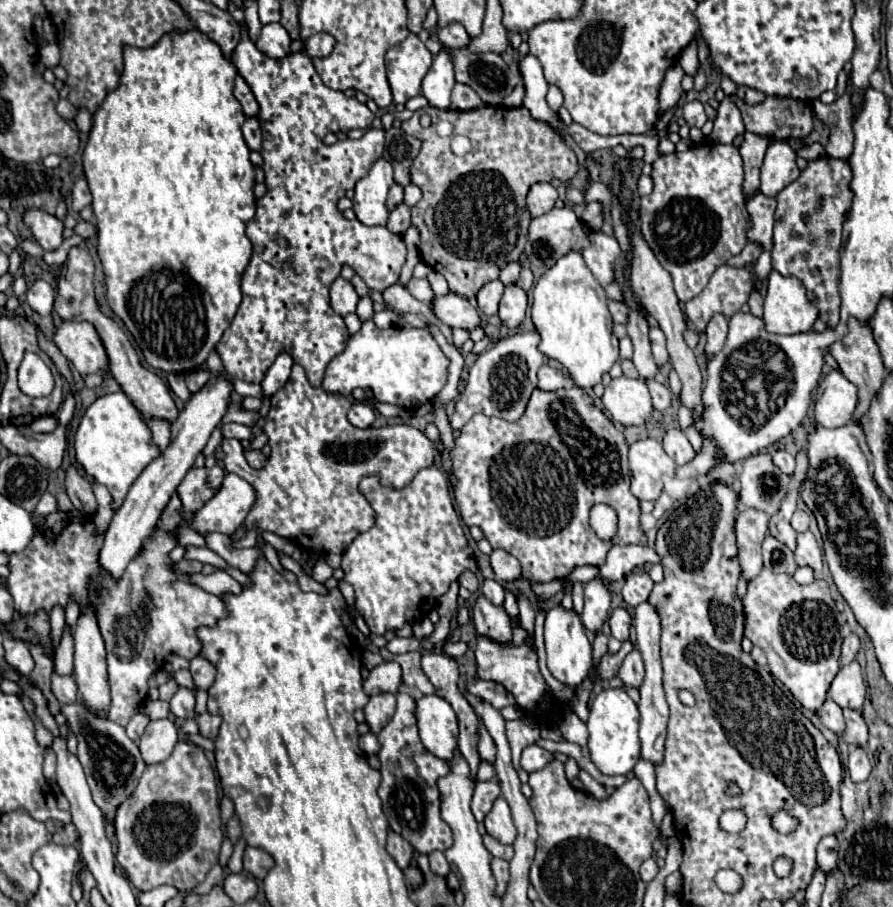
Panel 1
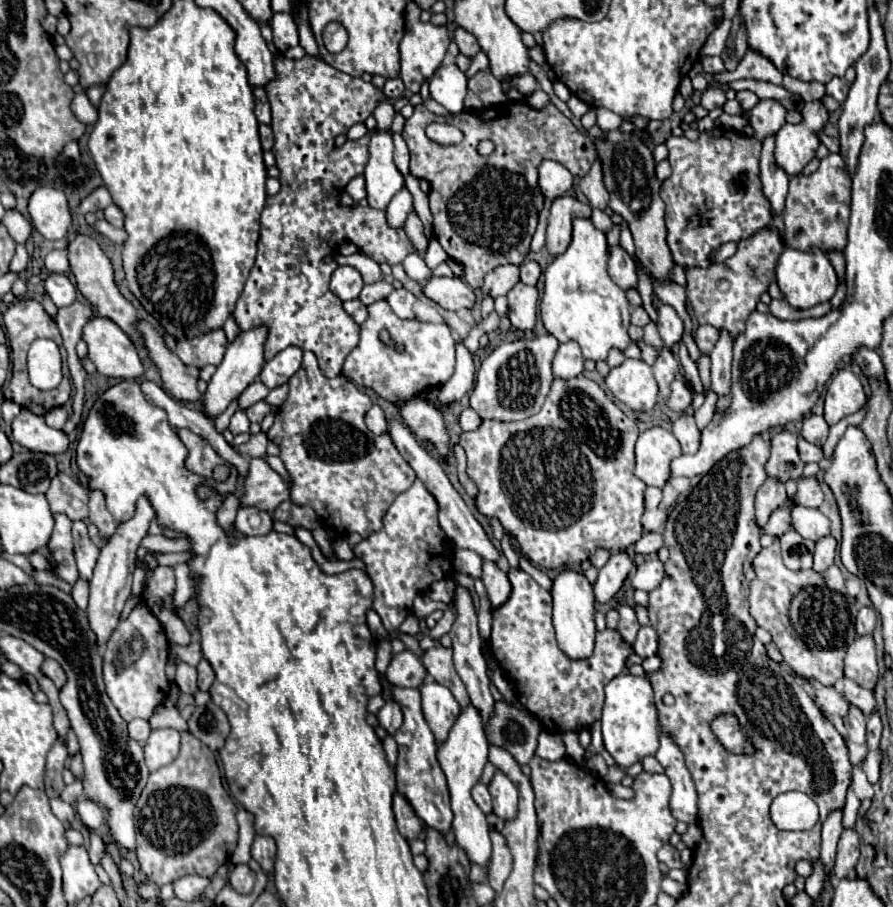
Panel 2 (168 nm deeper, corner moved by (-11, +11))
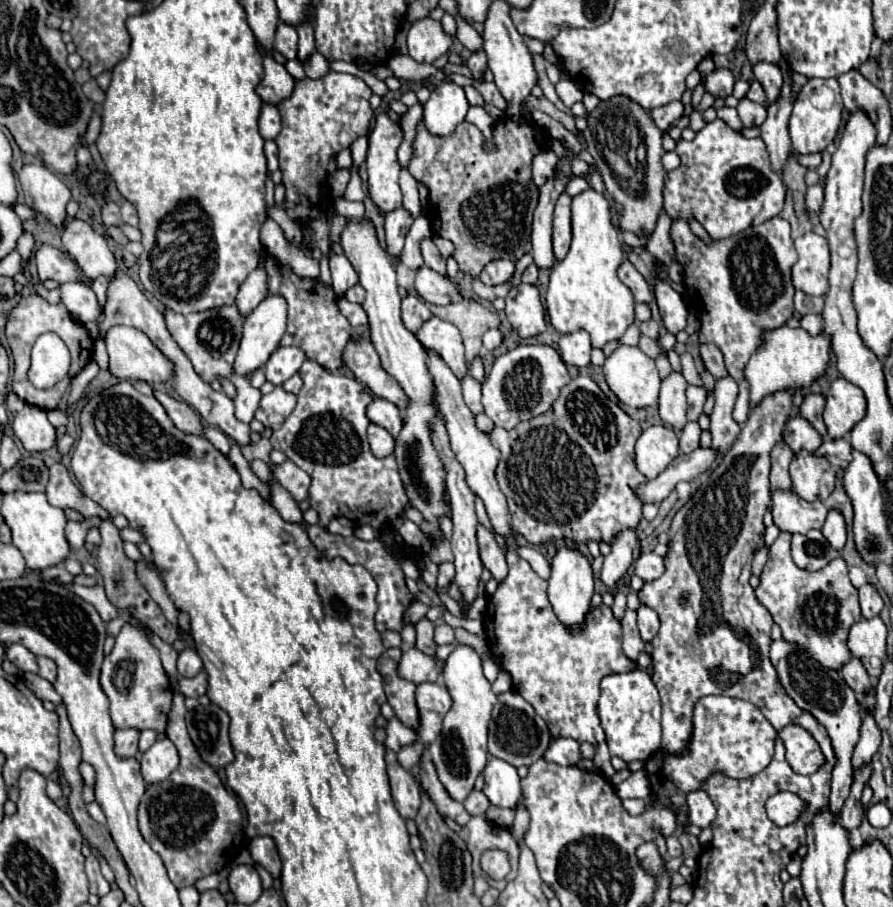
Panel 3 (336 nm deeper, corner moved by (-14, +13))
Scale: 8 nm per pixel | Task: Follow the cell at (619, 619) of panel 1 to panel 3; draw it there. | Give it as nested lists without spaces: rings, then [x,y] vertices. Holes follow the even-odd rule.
[[[626,610],[624,618],[622,618],[622,648],[624,648],[624,654],[634,662],[636,662],[638,654],[644,650],[644,642],[636,628],[636,612],[634,610]]]

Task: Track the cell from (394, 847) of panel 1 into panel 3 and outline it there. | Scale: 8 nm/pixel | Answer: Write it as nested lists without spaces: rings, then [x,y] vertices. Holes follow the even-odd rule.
[[[388,750],[386,752],[386,768],[388,768],[388,776],[390,776],[390,788],[392,788],[392,798],[394,798],[394,806],[400,812],[400,816],[404,820],[416,818],[418,808],[420,808],[420,786],[414,780],[414,776],[410,772],[406,772],[398,760],[396,760],[396,752]]]

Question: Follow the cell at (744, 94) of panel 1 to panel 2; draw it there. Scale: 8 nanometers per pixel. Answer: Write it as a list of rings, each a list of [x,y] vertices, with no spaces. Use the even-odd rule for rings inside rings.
[[[749,48],[745,52],[745,56],[741,58],[737,70],[713,74],[713,78],[719,84],[723,84],[723,86],[727,82],[741,80],[741,78],[755,78],[755,80],[765,80],[765,82],[771,82],[771,84],[781,84],[783,74],[771,64],[771,60],[767,60],[765,56],[759,56],[759,52],[755,52],[753,48]]]

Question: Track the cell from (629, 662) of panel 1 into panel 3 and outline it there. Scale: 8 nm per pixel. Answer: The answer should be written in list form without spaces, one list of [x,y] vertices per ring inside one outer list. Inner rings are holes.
[[[640,606],[638,608],[638,630],[640,630],[640,638],[644,642],[652,642],[654,636],[658,634],[658,628],[660,628],[658,614],[654,610],[650,610],[648,606]]]

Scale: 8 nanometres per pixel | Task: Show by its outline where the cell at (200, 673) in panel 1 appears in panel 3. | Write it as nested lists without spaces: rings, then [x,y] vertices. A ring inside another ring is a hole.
[[[204,670],[194,678],[182,678],[180,680],[180,692],[184,696],[198,698],[198,696],[206,694],[206,690],[208,690],[208,674]]]

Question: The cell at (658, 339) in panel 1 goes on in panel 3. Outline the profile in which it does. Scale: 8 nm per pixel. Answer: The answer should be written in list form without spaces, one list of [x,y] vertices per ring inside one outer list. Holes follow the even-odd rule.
[[[656,280],[654,294],[658,300],[660,316],[662,316],[666,330],[670,334],[678,334],[680,330],[684,330],[686,328],[686,306],[684,306],[680,294],[676,294],[674,288],[670,288],[668,284],[664,284],[660,280]]]

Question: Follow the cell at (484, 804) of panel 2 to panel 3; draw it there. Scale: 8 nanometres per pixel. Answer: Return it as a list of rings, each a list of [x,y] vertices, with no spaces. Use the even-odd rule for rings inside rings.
[[[472,790],[470,796],[464,802],[464,808],[472,814],[472,816],[484,816],[486,810],[490,808],[490,800],[486,798],[486,794],[482,790]]]

